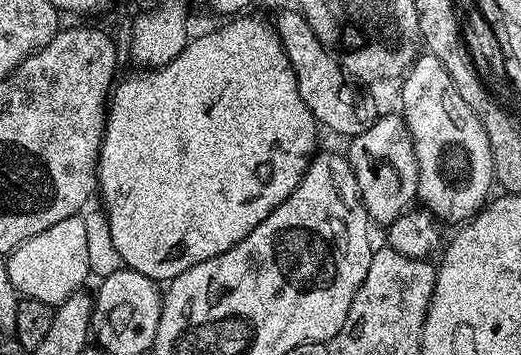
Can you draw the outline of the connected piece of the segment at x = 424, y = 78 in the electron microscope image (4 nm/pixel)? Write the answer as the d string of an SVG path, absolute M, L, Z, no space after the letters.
M428 51L418 56L400 85L400 112L417 155L420 200L425 200L424 206L440 218L468 222L473 214L481 212L490 196L489 188L495 185L487 131L467 107L463 95L459 95L451 75L447 75L447 67Z

